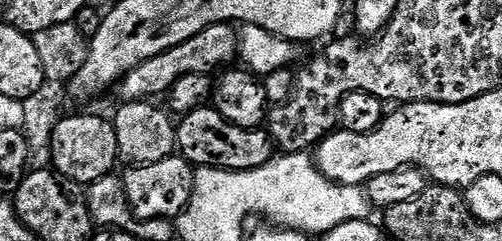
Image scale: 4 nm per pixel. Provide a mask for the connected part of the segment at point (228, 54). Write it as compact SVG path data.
M213 24L200 34L188 38L178 46L172 46L144 62L140 62L133 69L121 77L122 85L118 88L119 101L142 102L147 98L154 98L160 92L165 93L173 88L174 83L185 76L201 77L202 72L210 72L213 68L221 69L236 56L236 36L230 24Z

